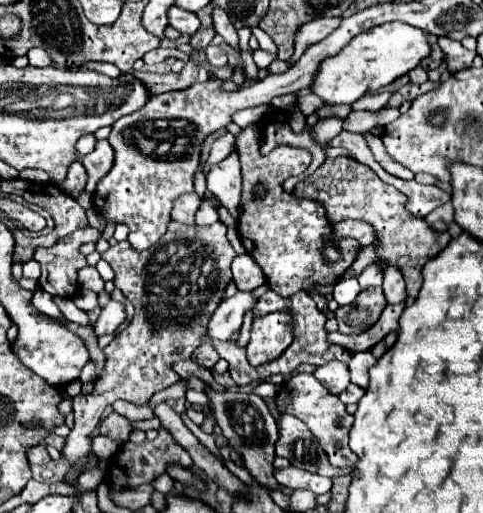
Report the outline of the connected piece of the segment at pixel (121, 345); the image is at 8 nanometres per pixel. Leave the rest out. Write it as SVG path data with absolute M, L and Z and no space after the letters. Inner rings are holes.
M171 222L167 234L155 244L155 254L135 254L135 250L123 252L123 244L109 248L103 258L111 264L115 272L115 286L133 302L135 316L129 326L103 350L105 352L105 368L101 378L95 382L95 390L91 394L79 394L73 398L73 414L75 426L67 436L67 444L63 454L71 460L71 464L81 464L91 452L91 434L101 420L105 406L113 404L117 398L129 400L135 406L143 406L151 394L175 384L179 374L173 372L173 364L179 360L189 360L193 352L201 346L201 342L209 336L207 324L215 308L219 306L225 286L231 280L231 262L235 258L235 250L227 240L227 226L223 222L215 222L211 226L179 226Z

